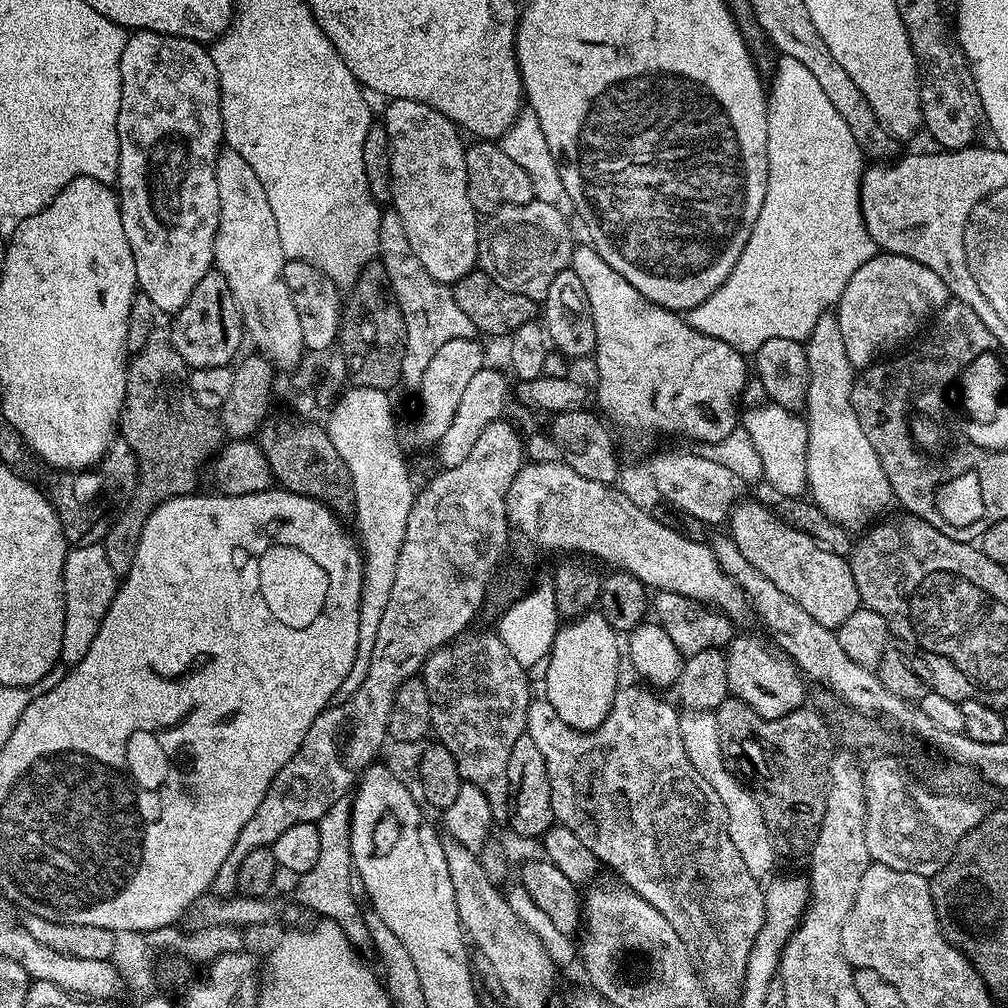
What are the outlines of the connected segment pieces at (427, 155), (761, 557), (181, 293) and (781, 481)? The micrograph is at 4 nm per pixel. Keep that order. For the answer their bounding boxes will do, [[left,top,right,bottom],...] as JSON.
[[382,100,480,286],[726,499,861,630],[115,31,225,314],[740,402,808,497]]

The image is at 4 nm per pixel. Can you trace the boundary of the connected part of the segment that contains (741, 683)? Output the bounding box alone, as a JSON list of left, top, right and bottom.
[724,635,806,718]

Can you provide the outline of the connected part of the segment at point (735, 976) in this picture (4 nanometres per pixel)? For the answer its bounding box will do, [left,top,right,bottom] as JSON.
[526,683,764,1001]

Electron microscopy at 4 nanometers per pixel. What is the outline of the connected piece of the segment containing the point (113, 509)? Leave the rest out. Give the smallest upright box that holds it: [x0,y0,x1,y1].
[50,438,138,547]

